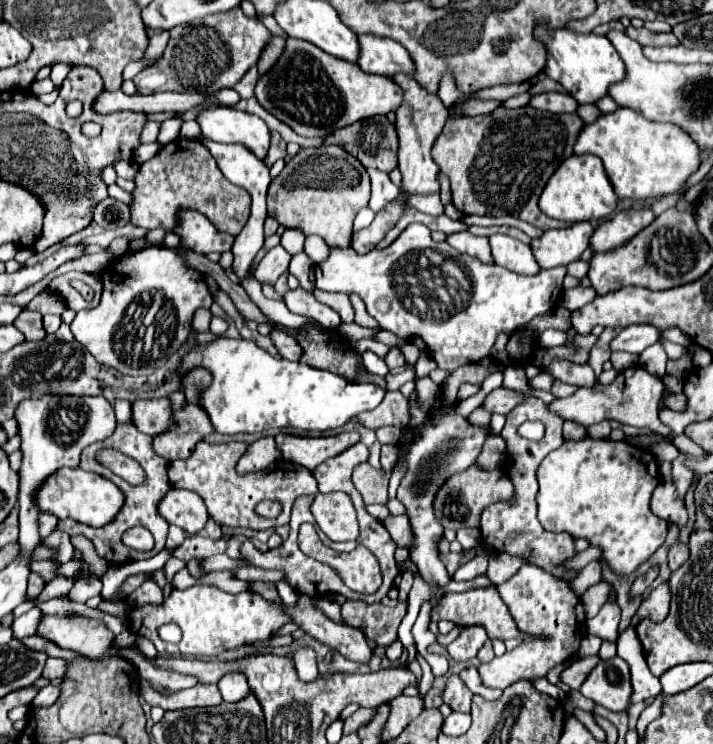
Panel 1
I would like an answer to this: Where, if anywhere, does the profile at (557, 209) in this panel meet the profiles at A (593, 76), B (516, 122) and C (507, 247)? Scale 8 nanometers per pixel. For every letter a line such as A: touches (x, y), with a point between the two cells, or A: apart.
A: apart
B: touches (543, 190)
C: apart

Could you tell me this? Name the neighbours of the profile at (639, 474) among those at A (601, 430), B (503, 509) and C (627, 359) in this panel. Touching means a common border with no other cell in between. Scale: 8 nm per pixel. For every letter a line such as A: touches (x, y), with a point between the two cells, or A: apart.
A: touches (597, 439)
B: touches (536, 495)
C: apart

